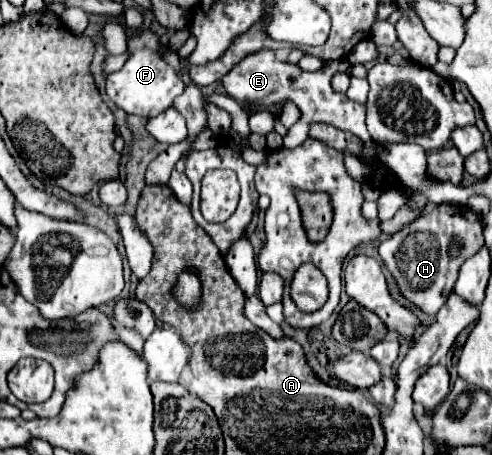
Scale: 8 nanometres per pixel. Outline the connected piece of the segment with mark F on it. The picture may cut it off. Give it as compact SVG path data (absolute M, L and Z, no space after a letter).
M145 28L138 31L140 32L132 32L132 36L127 42L127 49L130 51L131 56L126 60L126 64L122 66L122 70L118 70L106 78L106 94L110 96L110 100L116 106L126 110L128 114L144 116L144 118L150 120L150 118L162 114L164 110L168 110L172 106L174 98L178 94L182 94L184 82L174 72L174 68L170 68L156 54L156 50L160 48L156 34Z

